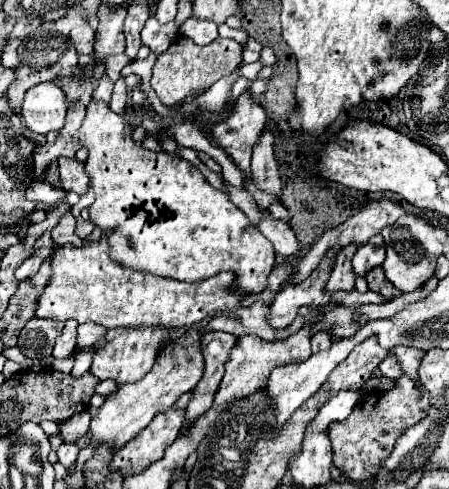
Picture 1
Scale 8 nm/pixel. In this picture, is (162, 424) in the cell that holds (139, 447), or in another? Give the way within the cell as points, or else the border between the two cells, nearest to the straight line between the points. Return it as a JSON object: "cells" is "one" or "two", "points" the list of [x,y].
{"cells":"one","points":[[151,447],[156,431]]}

